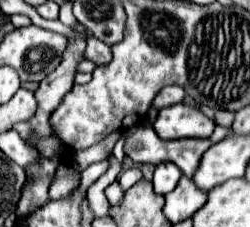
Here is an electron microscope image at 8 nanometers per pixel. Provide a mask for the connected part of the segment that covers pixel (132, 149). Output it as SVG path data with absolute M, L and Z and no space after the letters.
M149 121L137 123L135 127L125 131L125 155L135 163L159 165L161 161L169 161L175 163L187 177L195 173L203 153L209 147L209 139L163 141Z

